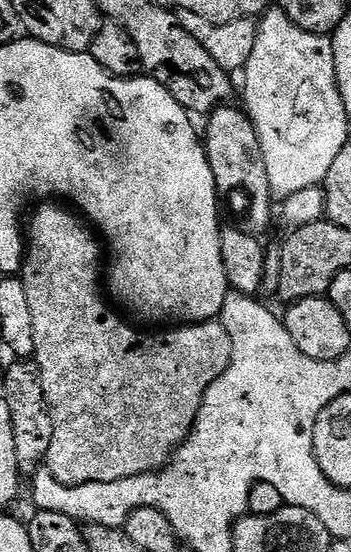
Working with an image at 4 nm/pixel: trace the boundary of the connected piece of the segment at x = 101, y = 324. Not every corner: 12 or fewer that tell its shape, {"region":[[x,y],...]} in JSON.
{"region":[[66,205],[21,277],[66,486],[154,474],[229,368],[219,320],[111,311]]}

